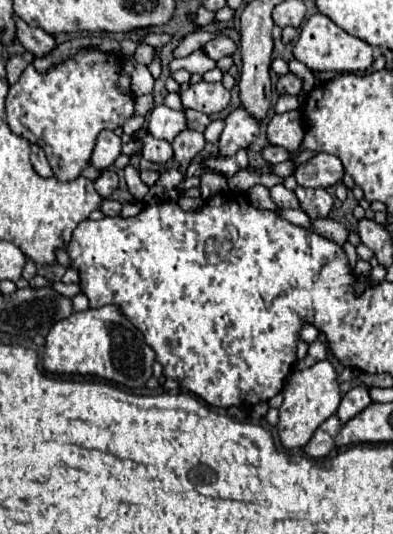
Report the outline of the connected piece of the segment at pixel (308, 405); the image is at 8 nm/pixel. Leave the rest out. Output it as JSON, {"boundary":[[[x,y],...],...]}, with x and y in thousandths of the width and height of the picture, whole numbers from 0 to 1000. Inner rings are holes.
{"boundary":[[[807,676],[786,691],[751,695],[730,706],[725,725],[720,725],[720,758],[710,762],[710,792],[705,792],[705,811],[715,822],[715,833],[725,841],[751,841],[751,837],[776,837],[802,803],[837,785],[863,755],[863,721],[852,713],[852,691],[837,676]]]}

